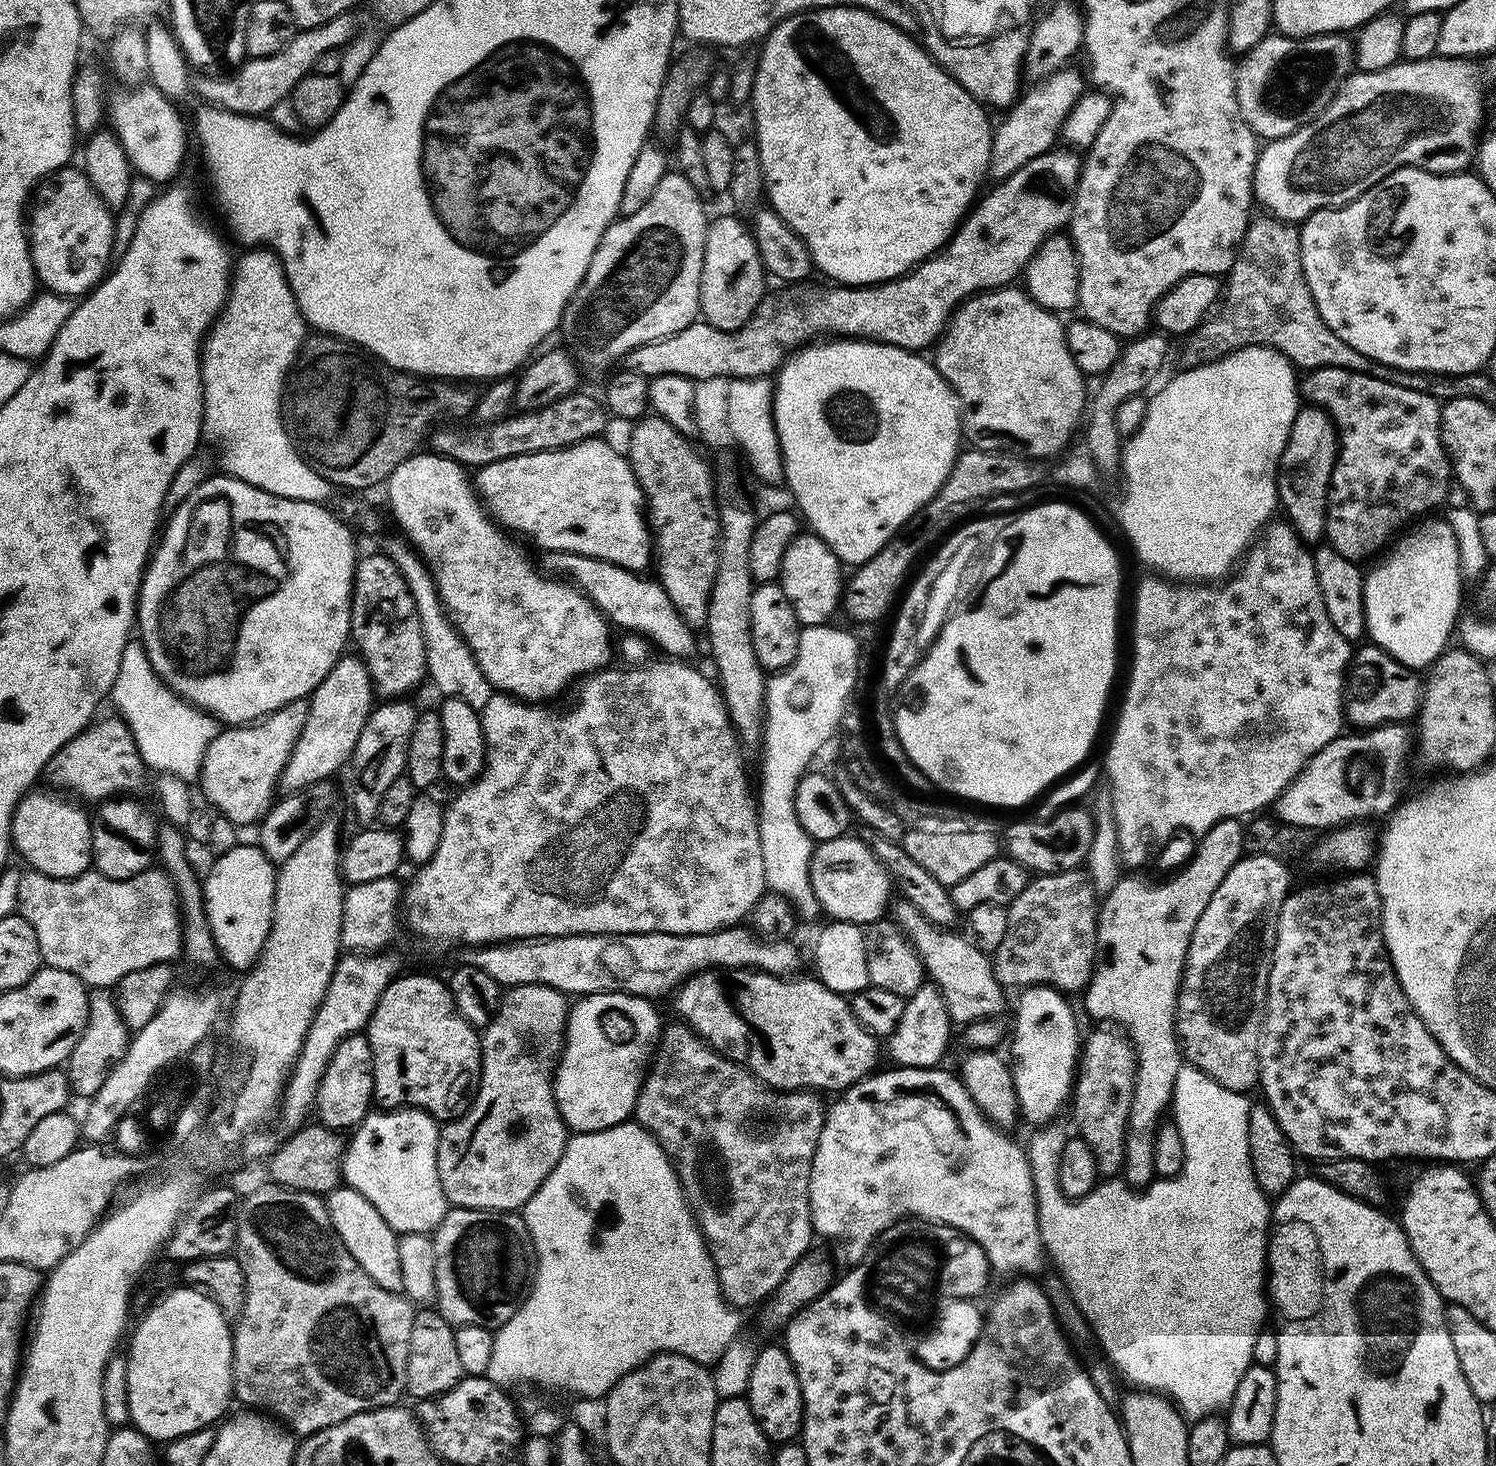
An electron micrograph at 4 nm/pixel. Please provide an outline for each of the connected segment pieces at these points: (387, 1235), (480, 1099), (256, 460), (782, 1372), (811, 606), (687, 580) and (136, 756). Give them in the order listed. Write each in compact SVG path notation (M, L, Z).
M347 1186L327 1193L326 1203L330 1222L338 1238L342 1238L346 1250L350 1250L354 1262L358 1262L358 1266L362 1266L362 1270L366 1270L366 1274L370 1274L370 1278L382 1286L382 1290L403 1293L402 1261L398 1259L400 1236L386 1222L386 1218L382 1218L382 1214L378 1214L378 1210L374 1210L374 1206L370 1206L370 1202L358 1194L358 1190Z
M541 984L509 988L501 995L496 1016L480 1037L480 1087L463 1116L447 1121L440 1130L438 1178L449 1205L481 1208L484 1212L516 1212L540 1189L550 1170L558 1166L570 1129L556 1105L552 1077L564 1046L569 1007L565 993Z
M256 246L248 252L244 257L235 261L234 267L230 273L230 291L228 293L228 301L224 304L223 310L216 320L212 323L212 327L208 329L208 335L204 337L204 342L200 350L200 373L202 374L202 386L204 387L204 426L203 435L208 436L214 443L220 447L220 464L225 473L234 478L238 478L242 482L246 482L250 486L254 486L258 490L266 490L275 496L282 498L290 498L291 500L314 500L317 502L327 501L327 496L334 492L333 485L329 484L326 478L322 478L314 471L312 465L296 451L296 445L293 437L288 435L288 429L285 425L282 415L282 401L286 396L286 385L290 379L290 373L295 365L296 358L300 354L300 347L303 346L306 339L306 321L300 312L298 302L292 293L292 287L288 285L288 279L284 273L284 267L280 264L280 258L275 252L263 247Z
M783 1347L760 1348L753 1362L746 1393L748 1405L754 1410L758 1426L772 1442L792 1442L804 1427L804 1399L792 1360Z
M801 531L786 546L786 554L782 558L782 570L778 581L780 588L790 598L790 606L794 606L794 614L801 625L826 624L835 614L836 608L842 604L842 565L837 556L822 542L822 538L811 531Z
M655 414L645 415L631 425L626 455L638 478L638 486L644 495L646 515L654 541L655 579L669 595L678 614L692 629L700 630L708 622L708 603L718 574L720 557L720 511L716 505L716 482L714 468L704 461L704 456L691 444L683 432L674 430L670 422Z
M97 719L89 724L83 732L79 732L70 742L66 742L66 746L62 746L48 764L46 776L49 776L60 788L73 788L81 796L81 798L79 797L81 801L94 800L93 802L101 802L111 800L112 797L119 797L121 794L135 793L135 788L144 780L146 765L140 756L140 751L134 742L128 725L124 723L123 719L115 719Z

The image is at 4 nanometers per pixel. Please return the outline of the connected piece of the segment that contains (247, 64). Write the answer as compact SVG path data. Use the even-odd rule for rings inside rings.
M355 11L351 12L343 12L342 14L338 14L338 18L332 18L330 22L322 22L322 26L314 26L313 28L305 28L303 30L297 31L296 37L293 38L290 42L286 42L286 46L282 46L282 50L278 50L278 54L274 54L273 56L267 56L266 58L248 58L245 59L244 63L240 65L239 68L235 69L231 74L204 74L199 78L200 81L195 81L194 84L194 92L196 88L196 92L201 97L199 98L201 101L213 104L215 108L225 108L226 110L230 110L231 112L237 112L238 114L242 114L243 116L264 116L268 114L271 109L278 105L278 102L282 102L284 99L291 97L292 91L294 90L294 86L298 86L298 82L302 77L309 75L319 65L320 59L322 58L322 54L326 54L327 52L334 52L340 49L343 49L347 46L351 40L355 40L358 35L358 29L356 29L356 15Z

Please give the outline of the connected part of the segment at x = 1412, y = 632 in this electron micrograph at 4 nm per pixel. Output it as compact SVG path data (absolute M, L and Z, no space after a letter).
M1424 518L1413 523L1391 545L1392 553L1381 564L1367 569L1364 577L1367 639L1379 646L1383 652L1389 652L1395 660L1402 662L1407 668L1417 670L1427 669L1449 647L1448 639L1454 636L1462 616L1460 612L1462 567L1458 542L1447 519L1432 519L1436 518Z

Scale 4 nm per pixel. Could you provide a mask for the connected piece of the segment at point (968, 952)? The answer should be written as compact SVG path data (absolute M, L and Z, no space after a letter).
M897 899L894 904L894 912L895 908L894 919L896 923L904 931L904 935L911 940L912 947L916 949L924 964L927 979L935 984L936 989L942 994L942 998L946 1002L946 1010L952 1015L953 1021L957 1025L965 1026L976 1020L990 1020L999 1017L1001 1015L999 1012L1004 1008L1006 989L998 982L998 978L994 974L989 953L982 951L967 935L965 935L966 937L959 936L956 930L951 927L936 927L920 914L909 900Z

